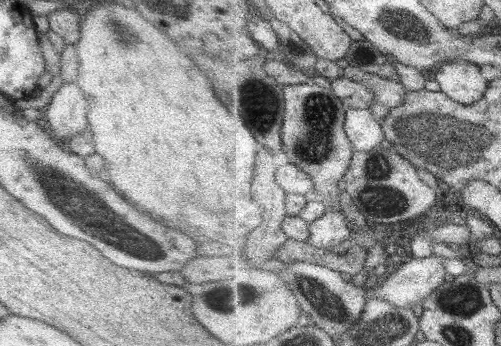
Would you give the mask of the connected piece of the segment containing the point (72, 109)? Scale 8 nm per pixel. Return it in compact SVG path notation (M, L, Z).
M62 82L61 86L51 96L47 109L41 118L50 135L62 143L65 142L67 138L73 137L73 135L77 135L77 133L81 133L83 129L88 128L86 119L88 109L89 103L85 101L85 95L83 95L83 91L79 89L79 85L77 85L76 82Z

